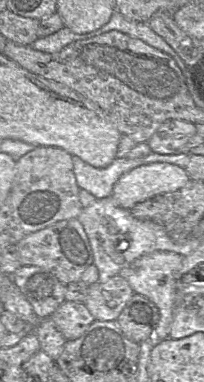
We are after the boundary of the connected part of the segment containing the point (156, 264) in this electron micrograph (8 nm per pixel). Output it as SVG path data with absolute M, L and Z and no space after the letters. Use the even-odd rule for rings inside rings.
M156 251L143 255L135 260L130 266L123 269L119 276L124 278L135 294L140 294L153 302L159 310L160 320L148 340L156 346L168 337L173 320L173 311L176 293L179 288L183 256L165 251Z

